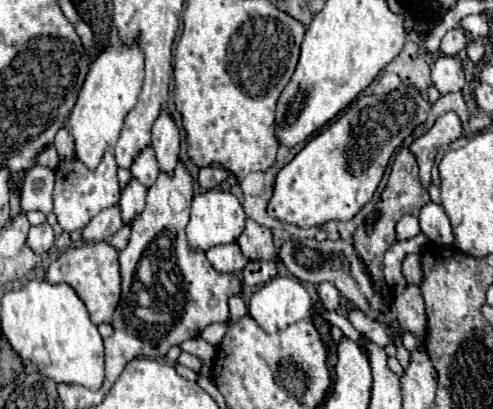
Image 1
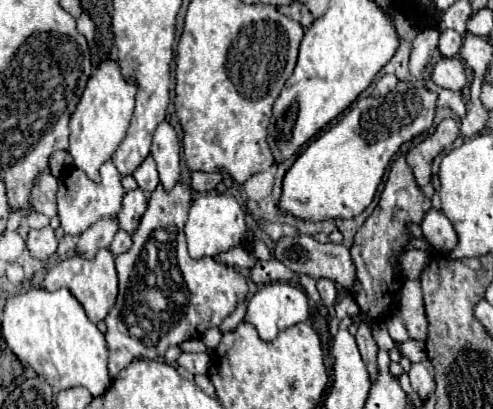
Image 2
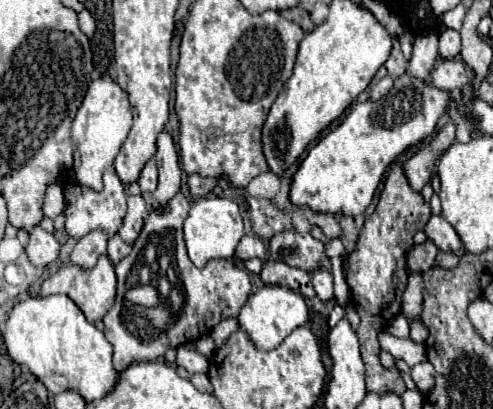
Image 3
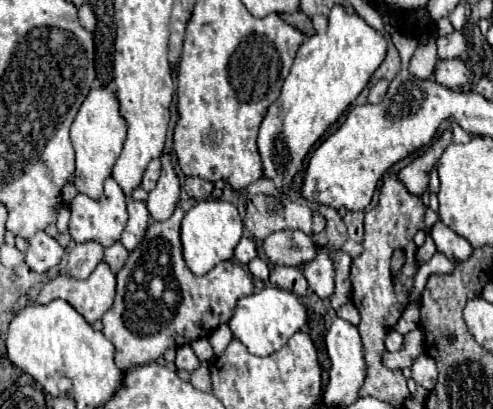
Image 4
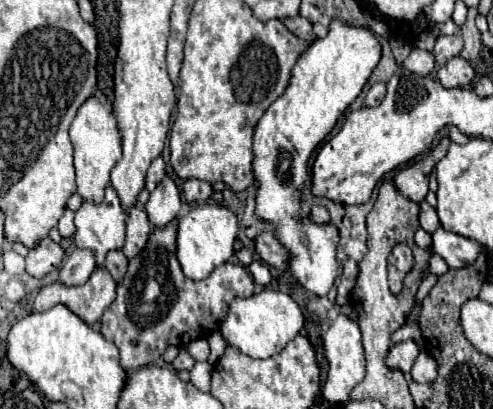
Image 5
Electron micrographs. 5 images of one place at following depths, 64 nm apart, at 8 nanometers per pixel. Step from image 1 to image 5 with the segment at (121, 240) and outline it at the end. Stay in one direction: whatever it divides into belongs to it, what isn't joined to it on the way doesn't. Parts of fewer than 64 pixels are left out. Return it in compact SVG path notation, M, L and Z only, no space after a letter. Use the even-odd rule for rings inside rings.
M110 252L108 254L108 264L106 264L106 270L110 272L110 276L116 280L116 284L122 282L124 274L126 274L126 268L128 268L128 260L126 256L120 252Z

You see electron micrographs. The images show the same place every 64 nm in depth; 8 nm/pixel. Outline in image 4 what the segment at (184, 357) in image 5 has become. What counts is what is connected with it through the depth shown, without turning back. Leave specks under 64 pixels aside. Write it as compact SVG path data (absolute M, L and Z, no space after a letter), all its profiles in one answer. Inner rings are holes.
M186 344L186 346L180 346L180 348L176 350L176 360L174 360L174 364L176 364L176 368L180 368L180 370L192 372L192 370L196 370L196 368L200 366L200 360L198 360L196 354L192 352L192 348Z

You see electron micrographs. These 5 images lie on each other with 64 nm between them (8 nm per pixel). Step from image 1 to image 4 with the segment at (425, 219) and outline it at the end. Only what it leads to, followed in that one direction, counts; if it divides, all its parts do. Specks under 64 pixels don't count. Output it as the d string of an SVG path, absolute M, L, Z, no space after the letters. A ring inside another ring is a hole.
M436 222L432 232L430 232L436 250L442 252L446 258L450 258L452 262L464 262L472 256L472 246L466 238L462 238L460 234L456 234L454 230L450 230L448 226L444 226L442 222Z

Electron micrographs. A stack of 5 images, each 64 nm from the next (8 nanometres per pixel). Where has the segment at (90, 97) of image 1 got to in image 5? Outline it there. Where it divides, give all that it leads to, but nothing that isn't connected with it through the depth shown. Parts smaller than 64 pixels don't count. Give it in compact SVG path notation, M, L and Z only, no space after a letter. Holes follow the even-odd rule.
M98 96L88 98L72 126L70 126L70 140L74 144L74 168L76 168L76 184L78 184L78 194L92 204L100 204L104 200L104 188L110 184L110 170L122 156L120 148L120 134L116 128L116 118L114 112L108 104L100 104Z

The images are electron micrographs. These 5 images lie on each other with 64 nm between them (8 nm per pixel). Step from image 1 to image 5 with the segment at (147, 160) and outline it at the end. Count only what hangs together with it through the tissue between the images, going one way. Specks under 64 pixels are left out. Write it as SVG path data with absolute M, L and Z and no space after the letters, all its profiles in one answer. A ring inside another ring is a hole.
M156 158L150 168L148 168L148 176L146 176L146 190L152 192L156 188L156 184L166 176L166 164L162 158Z

